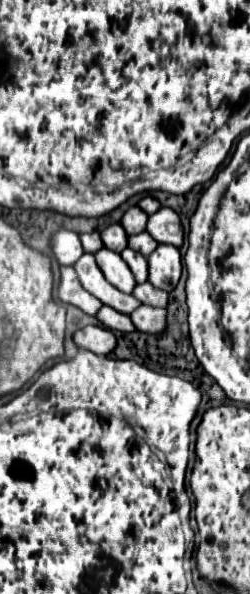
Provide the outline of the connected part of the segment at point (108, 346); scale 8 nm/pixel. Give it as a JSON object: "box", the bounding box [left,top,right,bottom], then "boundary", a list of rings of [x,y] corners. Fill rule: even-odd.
{"box":[73,326,117,356],"boundary":[[[87,326],[83,330],[77,330],[73,340],[79,348],[89,350],[99,356],[111,354],[111,350],[115,350],[115,346],[117,346],[115,334],[103,326]]]}

